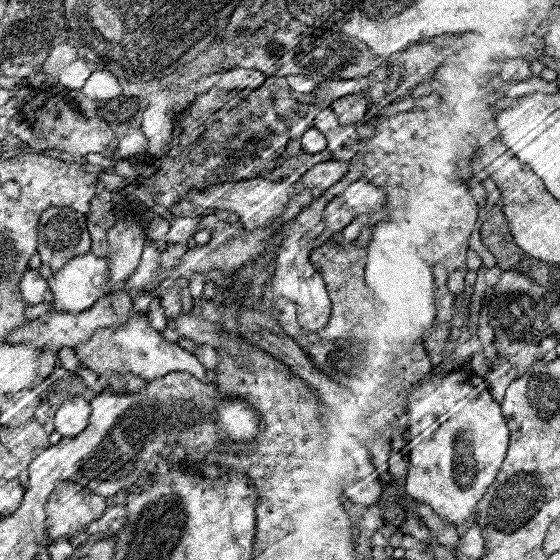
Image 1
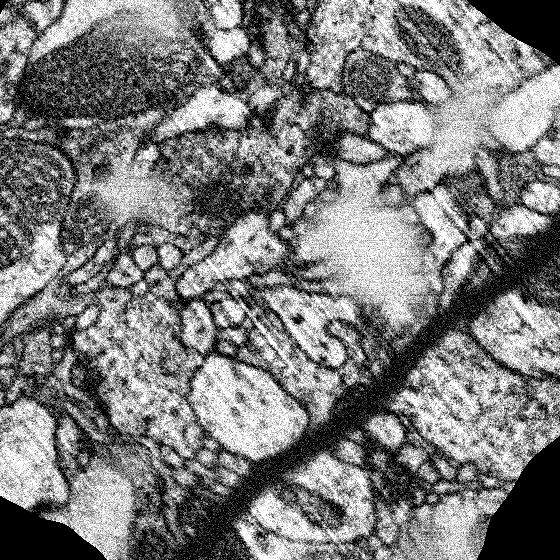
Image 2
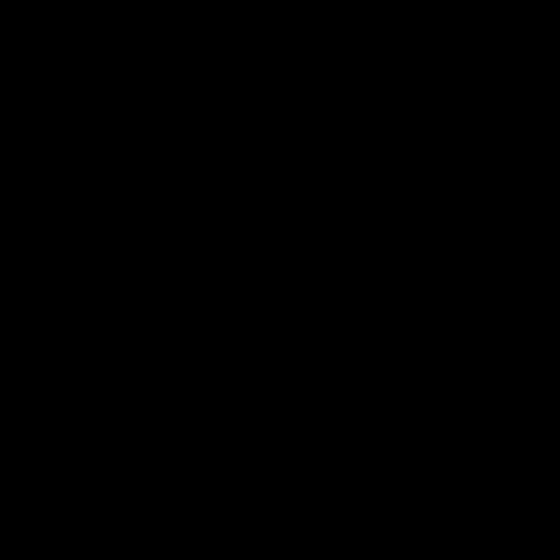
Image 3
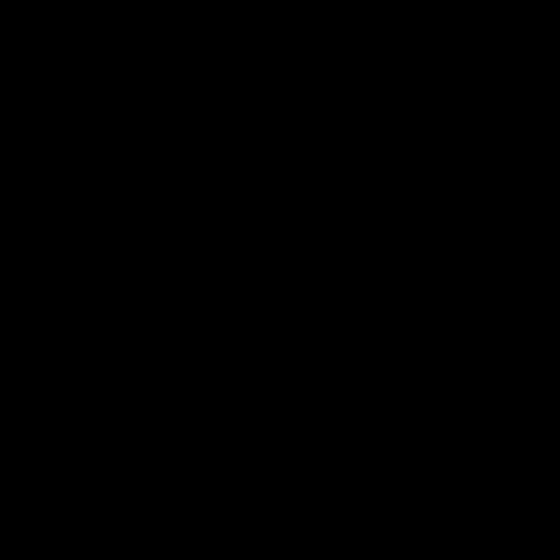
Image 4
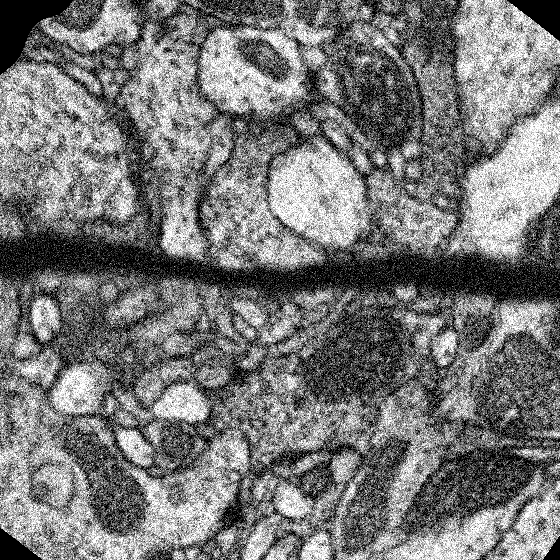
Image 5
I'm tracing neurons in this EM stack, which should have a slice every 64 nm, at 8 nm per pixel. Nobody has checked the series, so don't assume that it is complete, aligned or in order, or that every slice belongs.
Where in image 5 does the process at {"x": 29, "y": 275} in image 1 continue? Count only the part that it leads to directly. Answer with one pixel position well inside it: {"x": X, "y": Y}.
{"x": 134, "y": 445}

